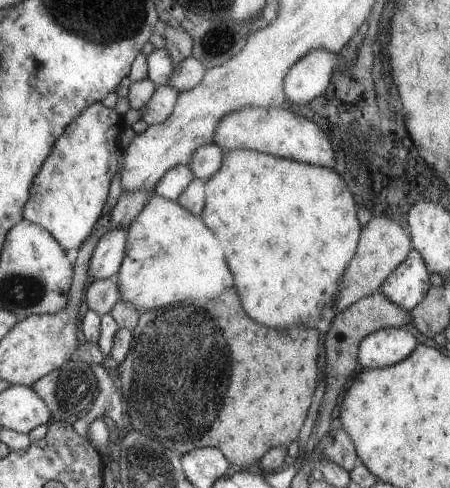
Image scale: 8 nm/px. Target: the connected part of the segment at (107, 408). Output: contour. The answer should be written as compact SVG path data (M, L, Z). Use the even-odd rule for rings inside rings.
M89 365L95 380L97 381L98 393L93 399L89 410L78 417L78 419L71 424L73 431L80 437L87 438L87 425L97 418L104 417L104 423L107 431L110 433L116 428L115 423L119 425L121 417L123 417L123 405L119 396L119 391L115 389L113 381L109 375L103 370L102 365Z

